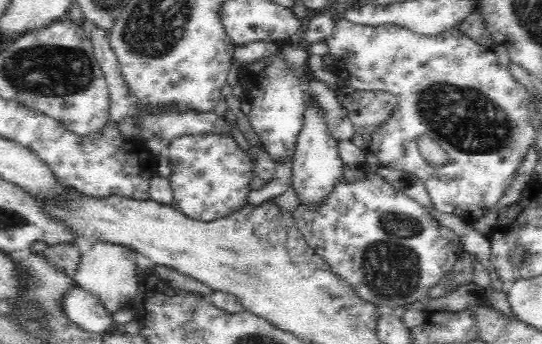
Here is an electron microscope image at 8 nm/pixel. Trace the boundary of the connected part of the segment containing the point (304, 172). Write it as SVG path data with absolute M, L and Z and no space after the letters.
M308 102L304 112L302 132L298 135L291 164L291 188L296 193L299 204L304 208L320 208L341 182L344 168L346 164L340 159L338 141L326 130L321 110L315 104Z

